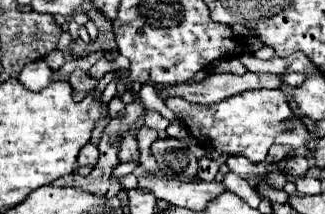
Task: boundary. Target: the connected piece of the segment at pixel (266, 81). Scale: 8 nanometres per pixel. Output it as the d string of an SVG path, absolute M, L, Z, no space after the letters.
M245 72L241 76L209 74L199 84L183 84L183 86L175 86L175 88L165 88L159 94L161 94L161 98L181 96L195 104L217 104L225 98L231 98L231 96L247 92L247 90L281 88L281 86L283 86L281 74L255 74L255 72Z

